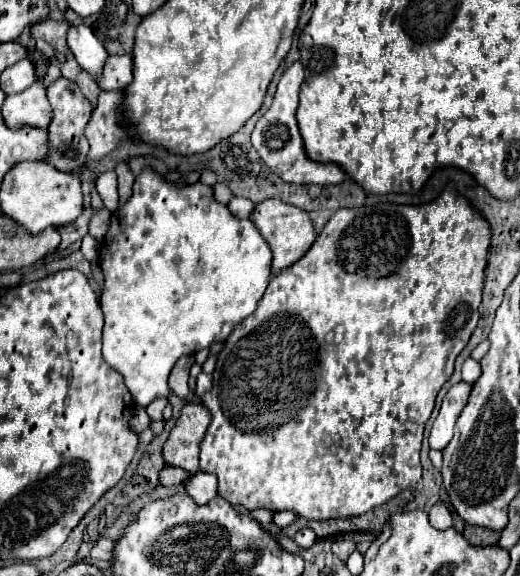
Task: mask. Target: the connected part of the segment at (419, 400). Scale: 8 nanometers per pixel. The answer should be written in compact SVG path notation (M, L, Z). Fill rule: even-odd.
M447 185L445 191L427 205L395 205L379 203L361 209L339 209L329 225L319 233L313 247L289 269L271 277L261 305L255 313L237 325L223 343L213 371L213 387L203 393L201 401L211 413L211 423L199 445L201 471L219 477L217 493L231 505L241 505L247 511L271 509L293 511L305 519L353 517L371 511L389 501L403 489L415 487L421 479L421 441L423 429L435 407L435 397L453 373L453 363L467 345L477 327L477 307L481 303L481 287L485 277L485 257L489 253L489 223L469 205L469 201Z

